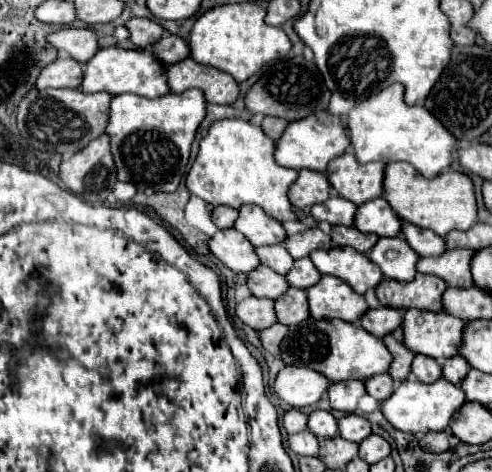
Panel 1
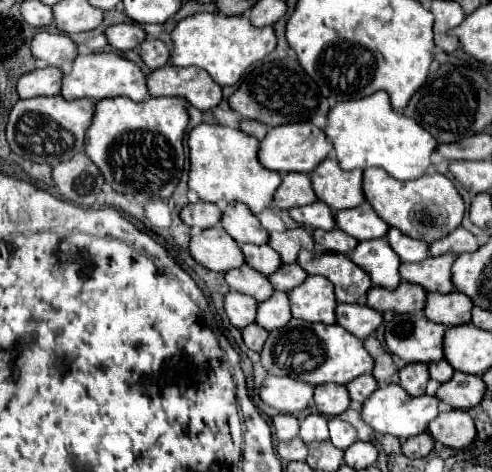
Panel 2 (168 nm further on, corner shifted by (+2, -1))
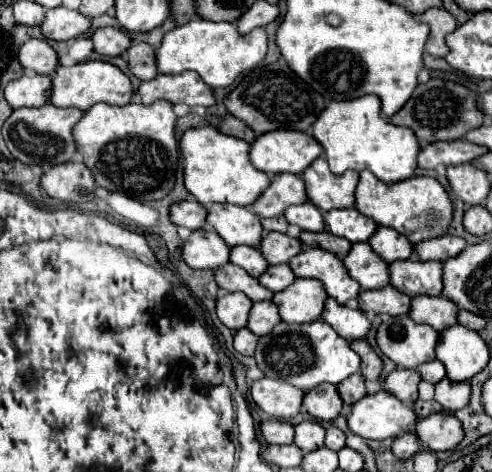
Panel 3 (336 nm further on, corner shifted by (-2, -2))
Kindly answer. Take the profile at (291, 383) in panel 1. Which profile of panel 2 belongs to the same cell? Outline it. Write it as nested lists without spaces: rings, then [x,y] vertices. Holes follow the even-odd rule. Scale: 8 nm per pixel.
[[[268,376],[260,388],[260,398],[264,400],[264,404],[284,414],[304,410],[312,402],[312,394],[314,388],[308,386],[308,382],[280,376]]]

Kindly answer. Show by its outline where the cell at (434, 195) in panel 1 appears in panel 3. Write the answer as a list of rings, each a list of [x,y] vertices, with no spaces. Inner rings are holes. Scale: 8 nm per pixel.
[[[362,171],[356,187],[354,209],[374,219],[378,225],[396,229],[410,243],[446,235],[452,221],[452,201],[434,177],[410,177],[398,183],[382,183],[370,171]]]

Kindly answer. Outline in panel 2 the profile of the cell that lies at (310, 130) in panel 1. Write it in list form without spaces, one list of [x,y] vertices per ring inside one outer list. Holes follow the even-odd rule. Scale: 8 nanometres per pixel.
[[[296,122],[296,124],[282,124],[270,128],[266,138],[260,142],[260,162],[268,170],[276,172],[304,172],[310,174],[326,156],[332,152],[332,142],[328,142],[322,128],[314,126],[312,122]]]

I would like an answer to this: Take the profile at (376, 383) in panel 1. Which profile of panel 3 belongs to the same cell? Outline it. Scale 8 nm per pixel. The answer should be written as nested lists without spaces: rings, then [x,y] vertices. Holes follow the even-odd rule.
[[[360,373],[344,379],[340,385],[338,385],[338,395],[344,403],[352,405],[356,403],[358,399],[362,399],[366,395],[366,389],[364,389],[364,377]]]

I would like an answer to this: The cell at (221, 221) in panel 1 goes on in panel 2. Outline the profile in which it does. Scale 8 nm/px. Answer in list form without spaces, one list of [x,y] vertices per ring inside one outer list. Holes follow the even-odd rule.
[[[196,202],[196,204],[188,204],[186,208],[182,208],[180,218],[184,220],[184,224],[188,224],[194,230],[204,230],[204,228],[212,228],[220,224],[220,214],[222,208],[218,204],[210,204],[210,202]]]

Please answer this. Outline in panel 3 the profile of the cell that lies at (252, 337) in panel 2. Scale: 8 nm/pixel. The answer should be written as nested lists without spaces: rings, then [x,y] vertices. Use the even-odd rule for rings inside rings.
[[[246,327],[244,329],[238,329],[234,333],[234,349],[240,353],[240,355],[254,355],[254,349],[256,349],[256,343],[258,343],[258,337],[254,333],[250,333]]]

